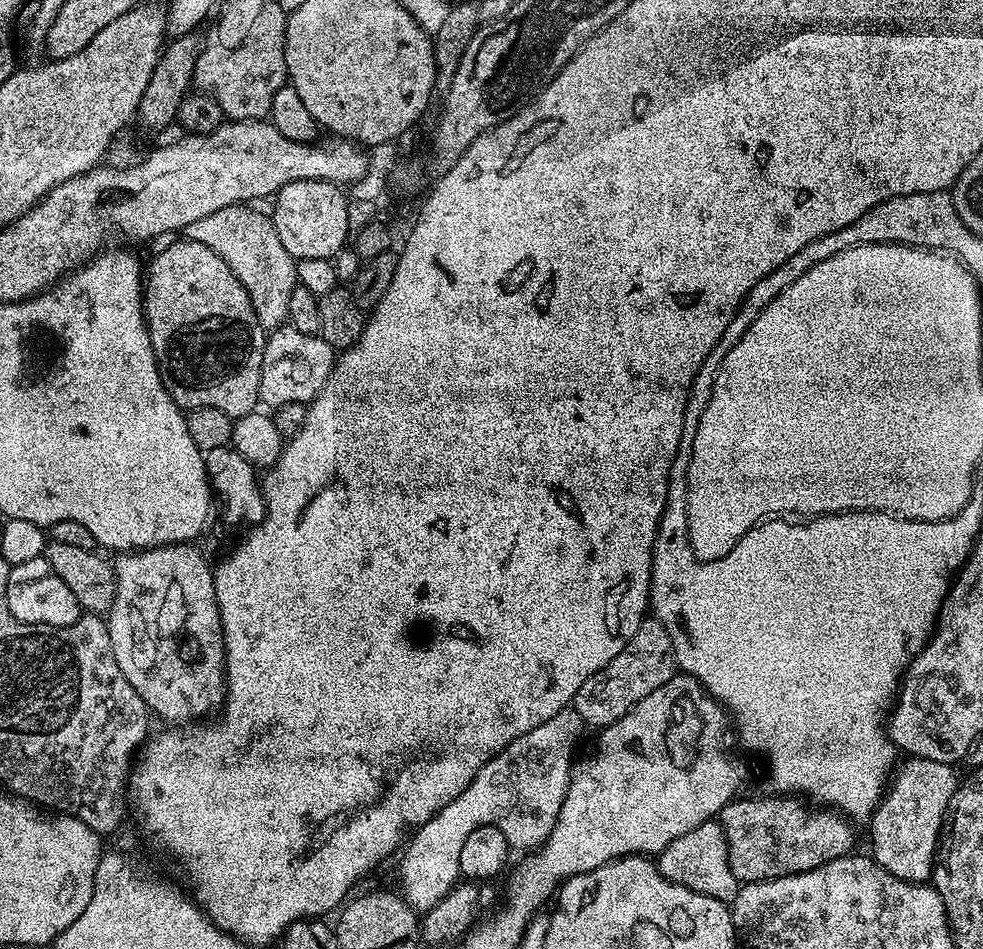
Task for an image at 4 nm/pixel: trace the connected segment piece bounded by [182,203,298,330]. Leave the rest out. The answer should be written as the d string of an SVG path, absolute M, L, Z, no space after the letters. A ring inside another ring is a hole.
M247 203L226 206L222 210L214 210L207 218L198 222L190 222L182 236L185 240L202 242L202 246L210 246L230 270L246 286L246 294L250 294L250 302L254 312L258 314L258 322L266 330L283 328L288 324L290 314L290 294L296 289L296 261L282 246L278 239L278 230L274 230L272 217L267 211L259 212L259 207Z

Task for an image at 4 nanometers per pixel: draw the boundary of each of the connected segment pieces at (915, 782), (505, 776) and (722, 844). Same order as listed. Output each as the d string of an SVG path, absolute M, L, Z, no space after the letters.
M913 756L895 769L890 787L884 799L870 817L872 824L872 849L870 855L894 878L902 878L908 884L927 884L938 859L936 843L940 831L945 831L952 799L958 787L956 768L951 764L930 762L930 758Z
M575 707L562 709L558 714L554 714L554 718L542 722L542 726L534 726L534 730L522 734L522 738L510 742L510 746L506 746L497 756L490 758L490 762L486 762L486 766L478 770L470 786L466 786L466 790L462 790L458 798L454 798L454 802L442 806L442 810L435 812L422 827L411 833L403 849L404 857L400 860L401 889L399 888L411 908L416 909L417 913L425 914L457 886L462 876L459 868L462 846L465 845L466 838L479 827L489 824L502 830L512 850L518 848L536 850L546 842L546 838L558 822L558 810L562 810L562 798L566 798L574 763L572 747L575 746L580 731L585 731L585 728L584 719L577 714Z
M715 819L682 834L682 838L674 838L674 842L666 846L666 850L658 853L658 867L660 873L670 882L686 886L686 890L706 894L706 898L718 898L718 902L729 906L734 898L738 898L738 890L742 887L740 880L734 878L734 870L730 870L726 834Z

